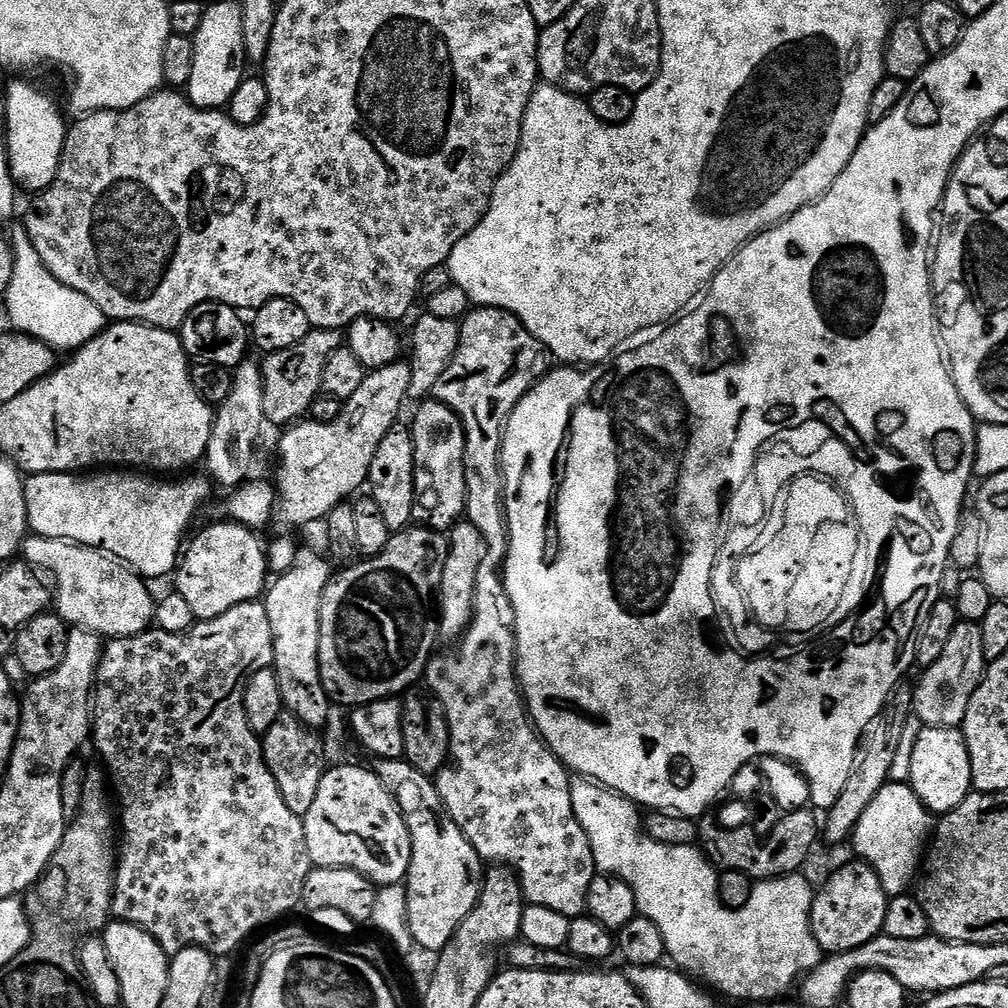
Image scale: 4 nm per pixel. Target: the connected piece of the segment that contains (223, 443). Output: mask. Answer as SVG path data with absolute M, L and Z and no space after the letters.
M245 358L234 370L229 397L221 402L214 412L206 465L208 464L209 472L207 475L217 489L235 490L249 479L248 471L252 468L256 443L260 440L260 431L263 428L266 428L266 421L262 410L260 364L252 361L252 358Z

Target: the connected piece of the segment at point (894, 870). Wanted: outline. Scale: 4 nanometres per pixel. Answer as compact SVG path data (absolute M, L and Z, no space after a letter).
M889 782L882 790L878 790L878 794L874 794L874 802L870 802L870 806L866 806L862 818L858 818L856 828L850 837L850 844L851 847L856 847L856 852L860 855L857 857L863 863L869 864L874 870L874 874L878 874L878 882L882 882L882 890L886 890L886 894L891 898L903 896L911 889L908 888L911 884L913 887L914 881L921 871L922 861L932 839L933 831L933 813L929 812L926 805L921 802L918 794L914 794L912 785L907 782Z

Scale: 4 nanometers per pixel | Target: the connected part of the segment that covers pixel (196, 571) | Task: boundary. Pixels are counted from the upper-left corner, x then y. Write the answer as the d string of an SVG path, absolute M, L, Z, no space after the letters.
M227 522L228 524L212 524L204 528L196 537L191 537L190 543L183 549L182 559L174 573L174 590L186 598L190 610L194 610L197 621L213 620L226 610L234 610L234 606L245 604L251 600L259 601L266 591L270 580L270 565L266 555L265 545L260 545L260 540L255 531L245 528L243 524Z

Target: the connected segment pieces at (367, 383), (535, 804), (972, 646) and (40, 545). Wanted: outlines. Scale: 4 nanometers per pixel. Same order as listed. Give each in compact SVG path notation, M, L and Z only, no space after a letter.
M397 362L377 372L368 372L362 386L358 386L350 399L343 401L338 418L334 422L318 422L308 418L285 427L280 436L280 465L276 468L276 510L275 523L284 528L304 528L307 524L327 521L330 510L334 510L349 498L355 497L361 487L368 483L370 462L374 462L374 453L382 443L382 438L391 428L397 427L400 411L404 408L404 400L409 399L411 363Z
M476 306L460 321L460 345L458 350L454 354L450 366L446 366L446 370L442 370L442 378L438 378L438 382L434 382L432 387L431 395L435 399L441 400L446 406L450 406L450 410L454 410L464 424L464 437L466 438L466 450L464 451L466 506L464 510L467 520L474 526L478 526L478 531L482 534L482 538L486 538L488 549L486 550L486 558L482 558L482 566L478 566L478 582L474 586L474 602L472 603L472 621L470 626L464 631L463 636L459 637L457 644L460 645L453 652L448 652L445 656L436 654L429 660L426 684L428 680L429 686L427 685L427 687L430 689L431 695L442 702L442 706L446 710L448 725L450 726L450 742L452 743L451 762L445 764L444 768L436 773L434 777L436 793L439 794L440 800L444 803L445 810L450 814L450 818L456 823L458 830L462 830L462 834L468 839L470 846L474 846L474 850L479 854L481 861L487 862L492 866L507 866L515 872L518 879L520 879L520 888L524 891L524 899L532 908L546 906L546 910L558 910L558 914L566 914L570 918L575 918L585 915L588 906L590 882L598 874L598 869L594 862L590 838L586 838L586 830L582 830L582 826L574 814L570 773L565 768L563 762L540 739L536 726L528 714L524 693L520 690L520 680L516 677L516 619L514 618L514 606L510 602L510 594L506 590L502 575L504 560L508 557L508 522L504 518L504 476L500 473L500 442L504 438L504 426L508 423L508 416L538 379L536 363L540 360L540 352L542 353L541 345L525 330L522 322L518 322L518 318L514 318L514 314L510 314L501 308L482 308Z
M957 622L950 642L942 650L934 666L923 669L920 685L912 693L912 710L915 719L925 728L960 728L966 718L967 706L980 684L986 669L982 654L982 630L979 624Z
M35 534L29 535L23 544L23 559L27 563L49 577L56 576L54 610L72 628L94 632L101 638L119 638L137 636L153 627L156 600L145 577L114 554L72 540Z

